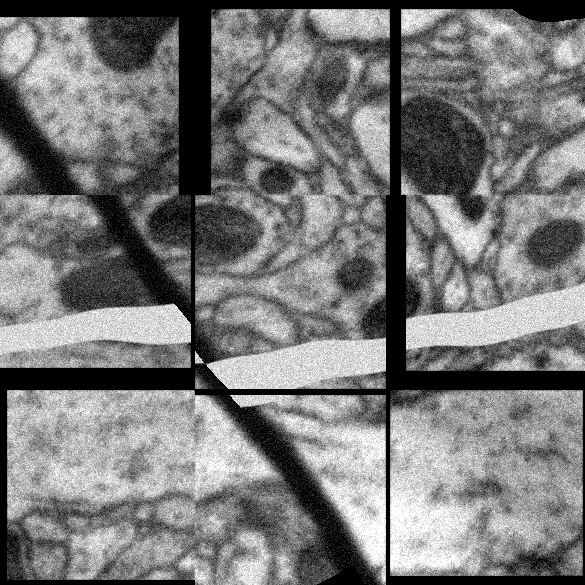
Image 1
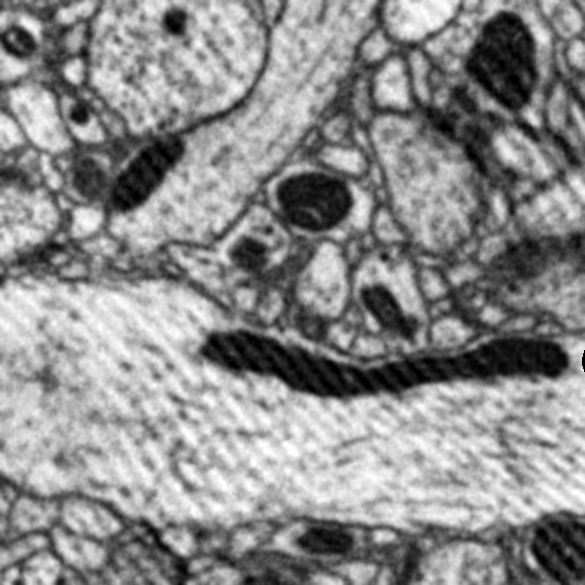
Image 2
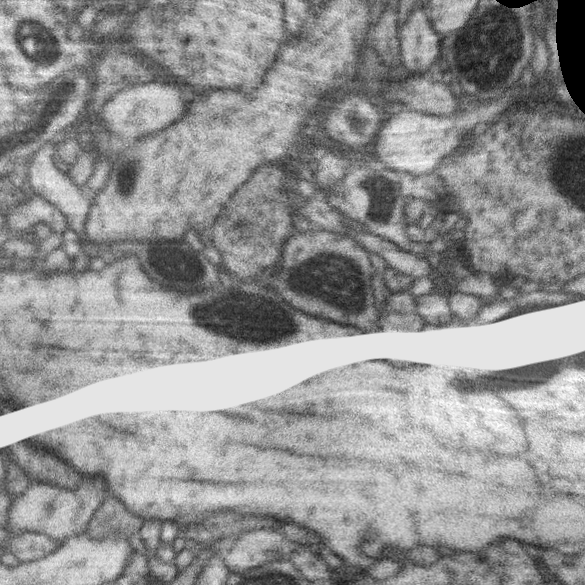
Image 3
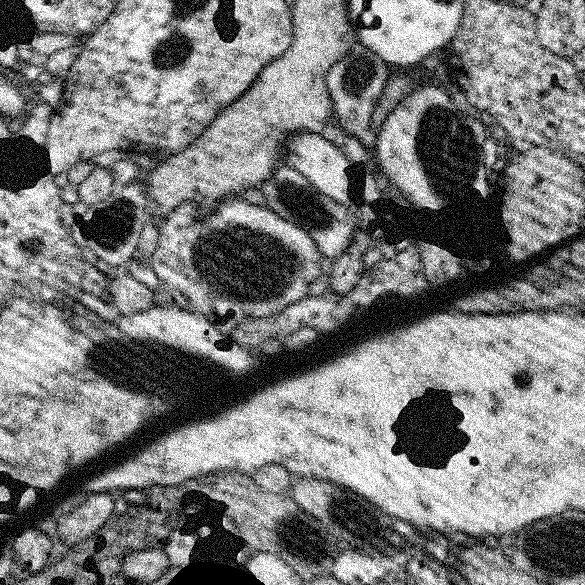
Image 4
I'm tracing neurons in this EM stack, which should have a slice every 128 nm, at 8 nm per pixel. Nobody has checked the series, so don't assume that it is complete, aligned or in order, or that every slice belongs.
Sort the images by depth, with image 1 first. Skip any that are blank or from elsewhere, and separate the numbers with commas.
1, 4, 2, 3

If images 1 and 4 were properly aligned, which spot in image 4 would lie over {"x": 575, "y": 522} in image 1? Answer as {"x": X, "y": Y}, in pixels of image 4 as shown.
{"x": 556, "y": 498}

